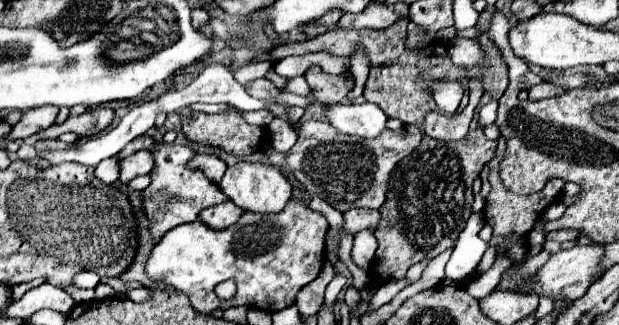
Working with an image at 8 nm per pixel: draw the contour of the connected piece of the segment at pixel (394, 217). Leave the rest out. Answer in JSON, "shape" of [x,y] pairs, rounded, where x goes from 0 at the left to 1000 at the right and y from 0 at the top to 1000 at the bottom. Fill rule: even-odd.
{"shape":[[[774,102],[771,132],[780,151],[780,206],[784,218],[784,283],[767,342],[754,415],[742,434],[706,434],[683,422],[674,465],[651,489],[632,532],[625,612],[616,631],[616,686],[609,698],[612,760],[606,772],[606,803],[596,834],[599,883],[625,865],[645,865],[654,852],[658,828],[677,803],[700,797],[709,778],[732,766],[742,717],[751,705],[754,674],[761,668],[764,631],[764,551],[774,538],[777,514],[800,471],[803,440],[790,434],[774,391],[772,342],[793,305],[806,305],[819,262],[822,225],[819,200],[803,151],[803,138],[784,108]]]}

